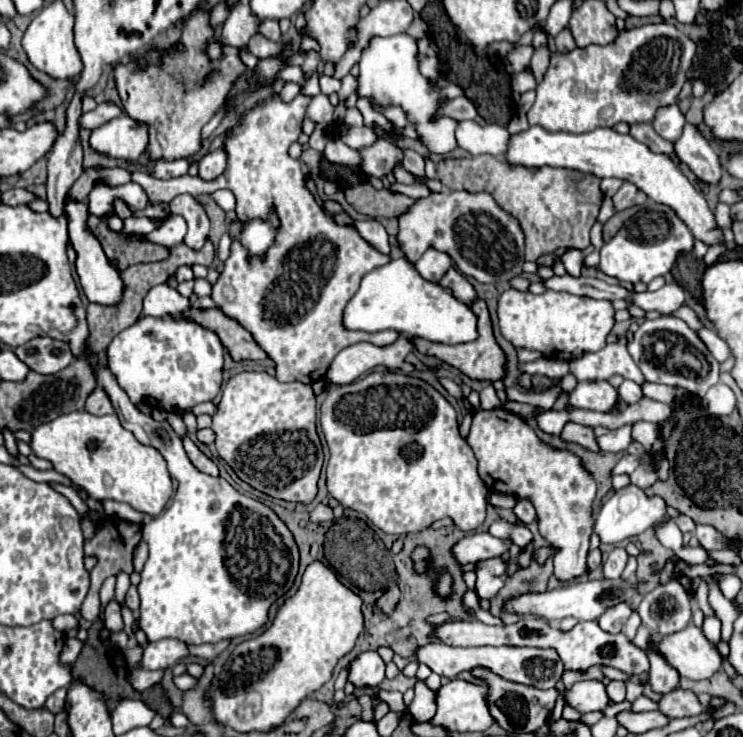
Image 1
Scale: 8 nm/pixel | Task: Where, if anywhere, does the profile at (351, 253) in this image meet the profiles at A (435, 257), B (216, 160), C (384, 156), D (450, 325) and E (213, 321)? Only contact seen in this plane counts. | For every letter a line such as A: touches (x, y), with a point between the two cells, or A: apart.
A: apart
B: touches (223, 170)
C: apart
D: touches (351, 298)
E: touches (244, 328)

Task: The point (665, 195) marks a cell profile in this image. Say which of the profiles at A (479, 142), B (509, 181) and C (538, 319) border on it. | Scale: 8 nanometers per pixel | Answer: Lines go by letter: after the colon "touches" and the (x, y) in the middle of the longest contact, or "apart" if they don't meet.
A: touches (507, 145)
B: touches (551, 167)
C: apart

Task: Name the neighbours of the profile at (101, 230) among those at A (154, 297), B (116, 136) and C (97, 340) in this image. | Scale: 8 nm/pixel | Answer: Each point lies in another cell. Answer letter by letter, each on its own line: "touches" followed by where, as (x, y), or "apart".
A: apart
B: apart
C: touches (145, 262)

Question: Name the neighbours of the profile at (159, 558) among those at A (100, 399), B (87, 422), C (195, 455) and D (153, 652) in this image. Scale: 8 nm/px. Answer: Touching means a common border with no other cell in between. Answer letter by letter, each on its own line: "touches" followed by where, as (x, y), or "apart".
A: touches (108, 396)
B: touches (145, 444)
C: touches (195, 465)
D: touches (170, 637)

